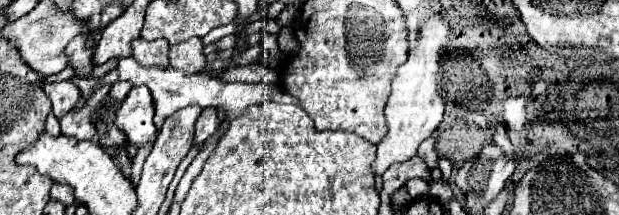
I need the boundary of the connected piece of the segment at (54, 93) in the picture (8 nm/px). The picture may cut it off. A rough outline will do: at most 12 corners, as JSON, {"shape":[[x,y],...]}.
{"shape":[[69,80],[45,82],[53,114],[61,120],[81,98]]}

